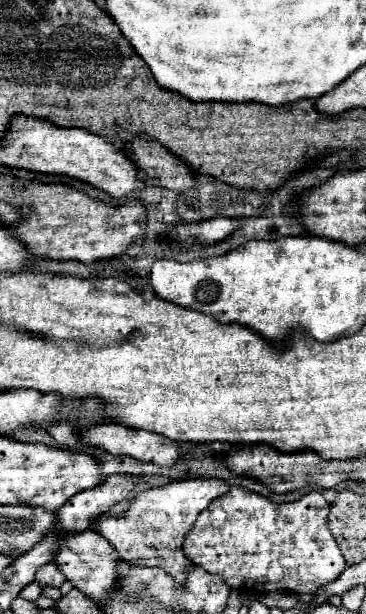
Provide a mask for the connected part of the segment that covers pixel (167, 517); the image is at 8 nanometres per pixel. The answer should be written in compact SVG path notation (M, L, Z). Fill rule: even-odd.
M189 478L175 480L159 488L149 488L133 498L131 508L121 518L109 514L99 516L95 522L95 530L103 538L107 538L113 544L113 548L117 548L117 554L123 560L147 560L137 564L163 568L181 584L185 580L185 566L189 566L191 562L181 554L179 548L199 512L205 510L207 504L211 504L215 498L229 492L229 488L231 486L221 478Z

